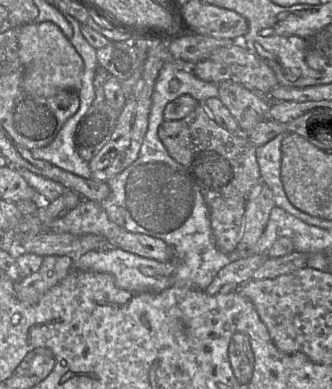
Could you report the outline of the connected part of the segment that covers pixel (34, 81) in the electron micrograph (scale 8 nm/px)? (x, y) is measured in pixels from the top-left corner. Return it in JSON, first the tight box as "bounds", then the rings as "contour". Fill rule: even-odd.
{"bounds":[18,21,84,98],"contour":[[[50,21],[23,25],[18,30],[18,55],[23,66],[23,90],[34,97],[48,98],[63,90],[79,91],[84,62],[61,29]]]}

